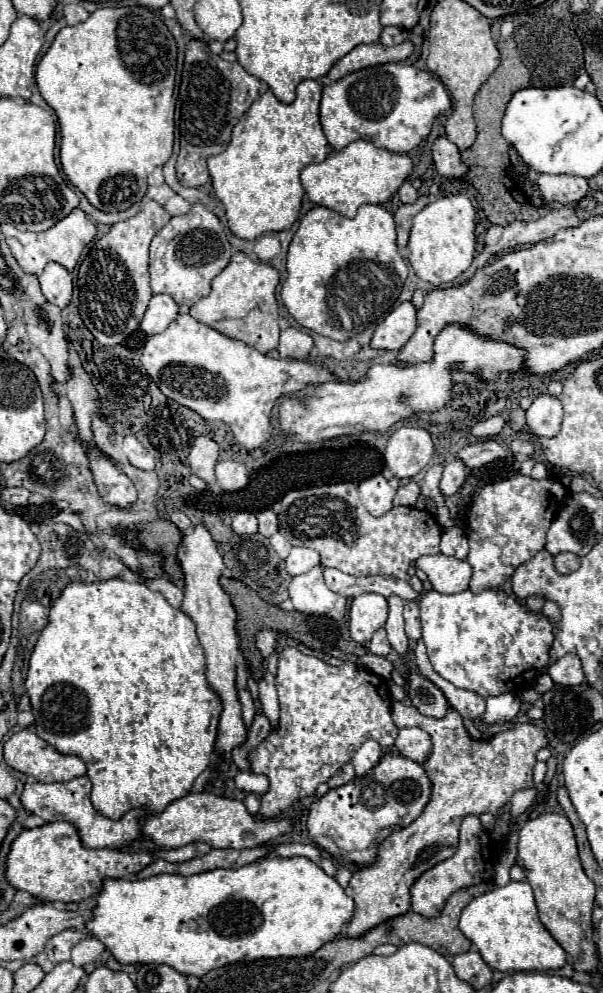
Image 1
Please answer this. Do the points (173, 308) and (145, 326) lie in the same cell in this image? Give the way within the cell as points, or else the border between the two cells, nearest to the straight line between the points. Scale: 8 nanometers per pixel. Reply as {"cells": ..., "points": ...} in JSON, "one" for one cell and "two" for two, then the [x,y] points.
{"cells":"one","points":[[159,317]]}

